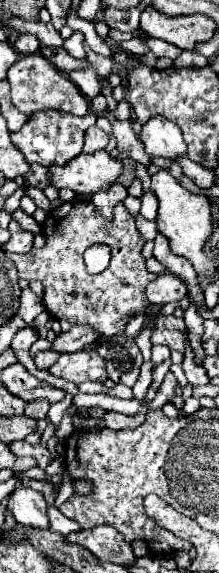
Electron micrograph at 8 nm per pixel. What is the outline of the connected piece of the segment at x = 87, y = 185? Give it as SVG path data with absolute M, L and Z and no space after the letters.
M106 150L94 154L80 154L68 166L48 168L48 180L54 188L70 188L76 194L94 194L108 188L120 176L120 160L112 158Z

